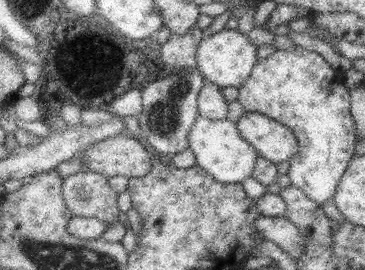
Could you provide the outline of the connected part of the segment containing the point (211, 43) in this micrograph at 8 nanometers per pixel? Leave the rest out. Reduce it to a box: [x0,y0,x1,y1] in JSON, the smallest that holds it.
[196,28,258,87]

